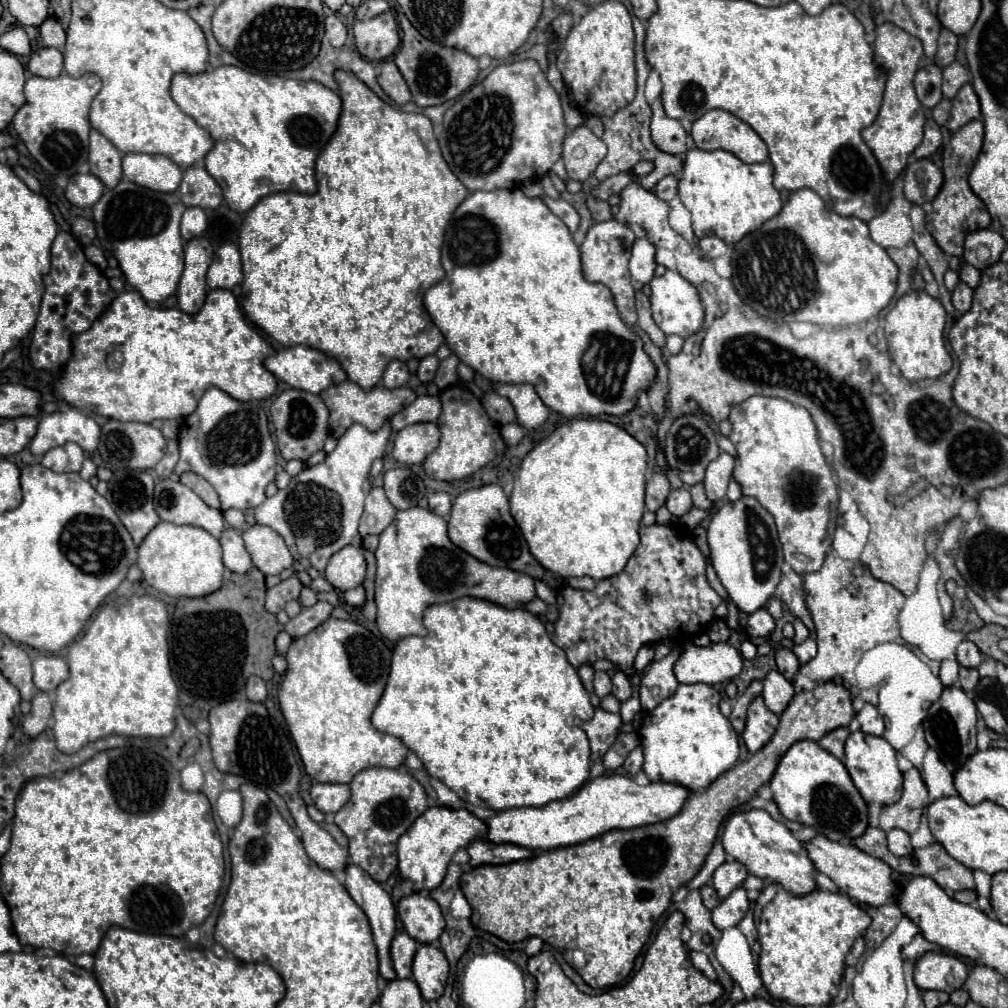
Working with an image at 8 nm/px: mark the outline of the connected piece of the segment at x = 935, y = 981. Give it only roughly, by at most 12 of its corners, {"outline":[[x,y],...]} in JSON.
{"outline":[[926,953],[916,961],[920,991],[952,993],[968,967],[954,955]]}

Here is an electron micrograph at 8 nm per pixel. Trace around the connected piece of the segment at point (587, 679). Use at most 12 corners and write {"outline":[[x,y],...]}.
{"outline":[[580,665],[580,675],[586,691],[594,693],[592,665]]}

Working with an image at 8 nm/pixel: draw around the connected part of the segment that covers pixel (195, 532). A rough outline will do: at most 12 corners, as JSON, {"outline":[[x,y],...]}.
{"outline":[[158,523],[138,547],[144,581],[170,597],[222,587],[220,541]]}

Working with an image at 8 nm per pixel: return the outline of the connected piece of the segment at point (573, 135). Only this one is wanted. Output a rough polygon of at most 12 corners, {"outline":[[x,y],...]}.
{"outline":[[586,125],[566,133],[562,161],[584,181],[606,157],[606,145]]}

